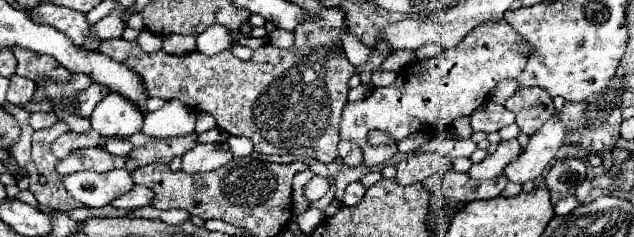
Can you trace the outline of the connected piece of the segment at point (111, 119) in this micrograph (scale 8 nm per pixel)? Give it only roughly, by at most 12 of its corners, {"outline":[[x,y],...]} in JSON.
{"outline":[[107,93],[89,121],[101,135],[133,135],[143,113]]}

